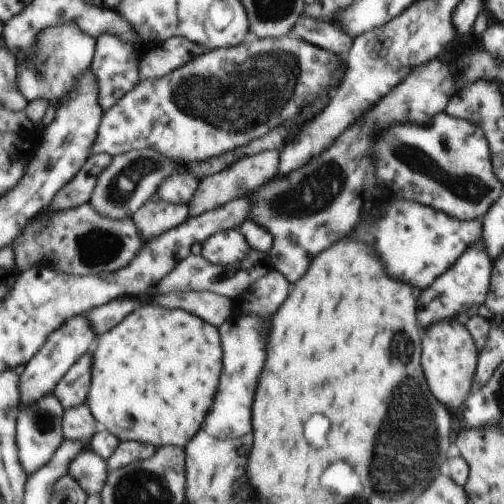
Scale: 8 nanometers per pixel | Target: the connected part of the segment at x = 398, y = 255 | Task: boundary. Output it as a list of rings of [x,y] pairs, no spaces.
[[[396,200],[384,206],[384,220],[378,218],[368,226],[360,224],[354,236],[370,242],[370,246],[380,254],[382,262],[386,264],[390,276],[412,286],[426,288],[446,272],[458,260],[458,256],[462,256],[466,246],[478,242],[482,234],[480,220],[458,220],[431,206],[410,200]]]

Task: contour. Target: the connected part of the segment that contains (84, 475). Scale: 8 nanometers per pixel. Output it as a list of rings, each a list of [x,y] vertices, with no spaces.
[[[84,448],[68,468],[68,475],[80,483],[86,494],[101,494],[109,473],[108,462],[90,448]]]

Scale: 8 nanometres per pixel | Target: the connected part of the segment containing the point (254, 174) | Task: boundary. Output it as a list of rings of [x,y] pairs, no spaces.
[[[279,150],[260,152],[254,156],[245,156],[234,162],[228,169],[221,173],[204,177],[199,181],[198,189],[194,193],[188,205],[189,216],[198,216],[202,213],[209,213],[212,210],[228,204],[236,198],[242,198],[246,194],[251,194],[259,186],[267,183],[278,173]]]

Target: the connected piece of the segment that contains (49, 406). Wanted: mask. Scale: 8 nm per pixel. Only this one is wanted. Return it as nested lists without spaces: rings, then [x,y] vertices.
[[[54,393],[50,394],[49,397],[42,398],[34,406],[18,409],[17,446],[20,448],[21,463],[25,467],[27,475],[32,476],[32,474],[40,472],[56,456],[60,446],[64,444],[64,427],[61,425],[64,414],[65,409]]]

